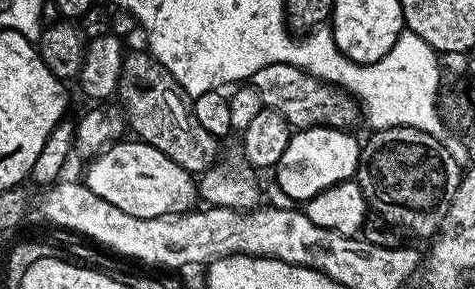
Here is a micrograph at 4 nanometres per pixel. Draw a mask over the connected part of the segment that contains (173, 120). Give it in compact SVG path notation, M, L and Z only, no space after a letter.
M148 50L129 51L123 61L123 69L119 73L116 102L125 112L127 127L133 131L138 140L171 157L175 165L183 165L190 173L202 173L209 170L218 162L218 136L207 133L199 121L191 114L187 96L180 85L171 77L169 70Z

